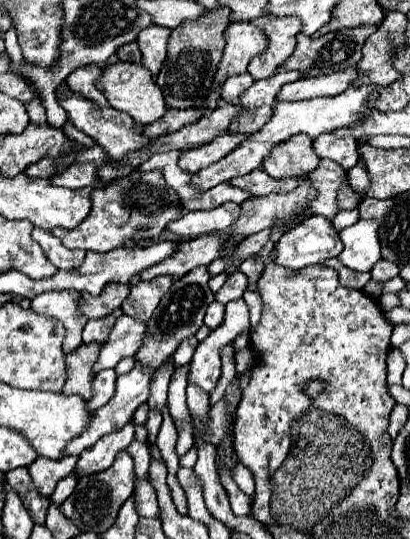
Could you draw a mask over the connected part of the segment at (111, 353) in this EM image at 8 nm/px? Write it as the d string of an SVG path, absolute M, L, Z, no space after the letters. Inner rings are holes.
M121 315L115 323L115 329L111 331L111 337L101 347L101 353L99 353L97 363L93 365L93 371L97 373L101 369L115 367L119 359L127 355L135 355L143 345L145 333L147 333L145 321L137 321L129 315Z

